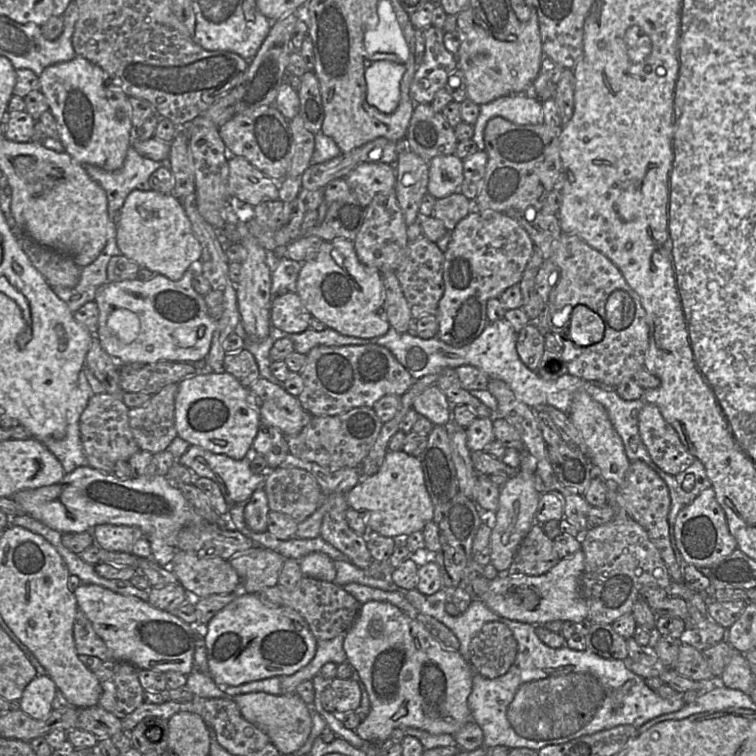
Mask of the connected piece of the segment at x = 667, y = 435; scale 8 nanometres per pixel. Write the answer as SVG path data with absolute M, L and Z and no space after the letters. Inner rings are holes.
M644 404L639 413L638 426L650 457L664 472L676 476L697 460L657 406Z

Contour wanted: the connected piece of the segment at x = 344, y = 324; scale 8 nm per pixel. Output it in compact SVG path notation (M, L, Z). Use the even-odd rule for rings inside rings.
M346 238L324 241L314 258L301 263L296 293L314 318L347 336L374 338L388 332L381 273L359 261L353 241Z

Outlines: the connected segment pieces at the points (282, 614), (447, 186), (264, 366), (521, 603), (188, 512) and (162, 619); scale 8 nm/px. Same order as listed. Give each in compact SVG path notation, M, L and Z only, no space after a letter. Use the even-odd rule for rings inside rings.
M239 591L234 600L206 625L205 645L209 674L218 686L238 686L274 676L289 676L305 667L314 657L317 640L303 617L289 607L269 607L257 595Z
M455 154L437 156L429 162L428 193L436 199L459 191L463 182L463 160Z
M240 323L237 325L234 332L244 339L244 348L246 348L254 356L258 365L260 377L283 387L284 382L278 380L270 370L270 365L272 363L272 360L270 359L270 350L274 342L279 337L286 335L286 333L276 329L271 324L270 333L266 338L262 340L248 339L244 334L244 330Z
M579 549L539 576L500 574L490 580L489 587L480 600L494 613L522 623L544 625L553 620L581 622L588 617L587 605L580 592L584 559L584 553Z
M86 465L65 474L58 483L36 489L20 490L12 498L22 506L26 515L62 534L92 531L95 526L100 524L137 527L150 543L151 558L161 567L170 567L171 561L178 551L176 549L176 538L183 528L209 523L166 476L159 474L121 480L112 473L105 473Z
M83 584L74 591L78 608L92 623L93 629L105 642L113 655L113 661L131 663L139 670L155 670L162 673L176 671L188 675L194 669L194 628L172 613L153 607L138 597L121 595L103 586Z

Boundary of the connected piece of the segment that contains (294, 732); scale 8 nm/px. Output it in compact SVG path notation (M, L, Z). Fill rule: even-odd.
M251 692L232 697L243 717L268 735L281 754L290 754L300 749L307 741L312 729L311 706L297 693L271 695Z

